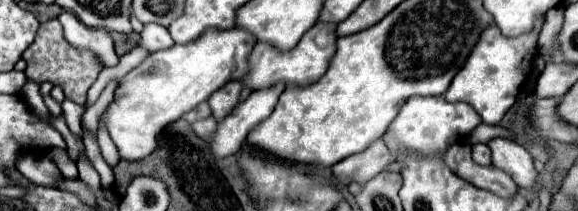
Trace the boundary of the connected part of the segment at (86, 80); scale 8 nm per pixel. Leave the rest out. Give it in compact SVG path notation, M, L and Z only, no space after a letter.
M56 19L40 25L34 43L22 53L22 59L26 61L24 75L28 81L34 81L38 85L42 85L46 81L52 85L58 85L58 87L62 87L66 99L70 99L78 105L86 103L86 93L88 93L90 85L96 81L98 73L104 69L102 61L94 53L90 53L88 49L74 49L64 39L64 29Z

